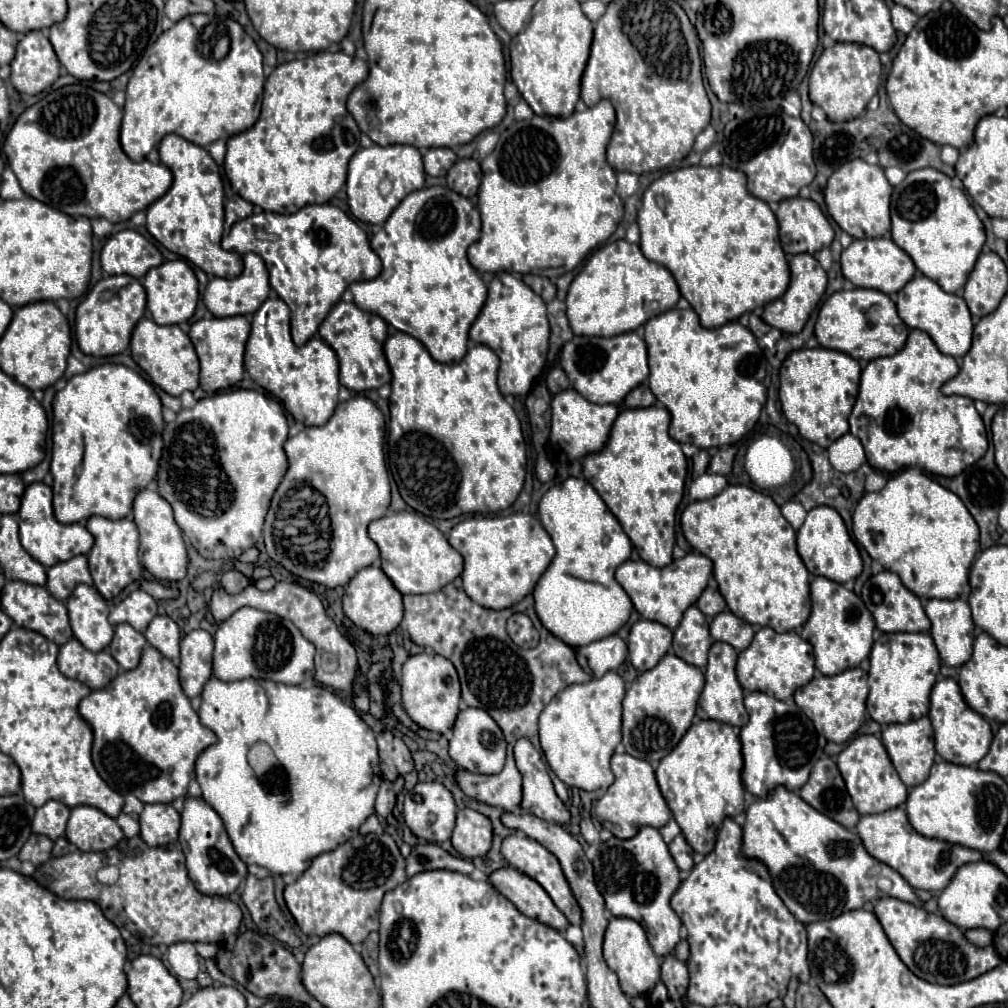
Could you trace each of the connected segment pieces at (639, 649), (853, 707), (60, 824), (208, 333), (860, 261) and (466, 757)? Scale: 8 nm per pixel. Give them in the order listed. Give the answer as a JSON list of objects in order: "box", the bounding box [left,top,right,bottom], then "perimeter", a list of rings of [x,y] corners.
[{"box":[628,619,672,673],"perimeter":[[[640,619],[632,625],[628,635],[628,659],[638,673],[654,667],[670,649],[672,631],[660,623]]]},{"box":[794,667,868,743],"perimeter":[[[860,667],[846,669],[838,675],[822,675],[814,677],[808,685],[800,687],[794,693],[796,705],[802,709],[807,717],[813,722],[817,733],[828,741],[844,743],[848,741],[867,718],[866,699],[868,697],[868,673]]]},{"box":[32,801,68,841],"perimeter":[[[48,801],[40,809],[36,809],[32,831],[38,835],[46,835],[52,841],[64,835],[68,821],[68,807],[60,801]]]},{"box":[188,315,250,393],"perimeter":[[[244,315],[236,317],[212,317],[212,319],[200,319],[192,323],[188,337],[194,343],[194,349],[200,359],[200,387],[208,393],[228,389],[236,385],[244,375],[244,345],[250,335],[250,321]]]},{"box":[840,239,916,295],"perimeter":[[[854,239],[850,247],[842,251],[840,257],[842,275],[852,281],[856,287],[878,289],[886,295],[900,291],[916,273],[914,261],[892,241],[892,239]]]},{"box":[450,707,506,775],"perimeter":[[[468,707],[458,713],[452,729],[452,739],[450,739],[450,757],[458,767],[472,773],[494,775],[502,771],[504,757],[506,757],[506,741],[496,721],[484,709]]]}]

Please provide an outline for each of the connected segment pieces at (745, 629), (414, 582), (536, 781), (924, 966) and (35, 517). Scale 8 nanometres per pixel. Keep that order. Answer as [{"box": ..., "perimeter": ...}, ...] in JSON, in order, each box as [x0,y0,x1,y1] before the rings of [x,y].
[{"box":[710,611,754,649],"perimeter":[[[722,611],[710,621],[710,635],[716,641],[730,643],[734,649],[746,649],[754,637],[752,625],[736,617],[732,611]]]},{"box":[368,511,462,595],"perimeter":[[[416,511],[388,513],[368,525],[370,539],[380,547],[382,571],[402,595],[434,593],[462,573],[462,555],[446,537]]]},{"box":[514,739,572,825],"perimeter":[[[520,739],[514,745],[514,757],[524,777],[524,783],[522,783],[524,795],[522,795],[520,807],[550,823],[558,823],[558,825],[570,823],[572,815],[556,795],[548,769],[540,759],[540,753],[532,747],[528,739]]]},{"box":[874,897,1002,985],"perimeter":[[[882,897],[874,903],[874,915],[878,917],[880,925],[884,927],[884,933],[888,935],[890,943],[894,945],[904,965],[916,977],[928,983],[938,983],[938,985],[964,983],[994,969],[1002,961],[992,945],[986,949],[980,949],[968,943],[962,929],[948,923],[944,917],[928,913],[926,909],[914,907],[906,901],[900,901],[894,897]]]},{"box":[20,483,94,567],"perimeter":[[[32,483],[26,487],[20,505],[20,541],[22,547],[44,567],[52,567],[58,561],[72,559],[74,555],[86,555],[94,545],[94,537],[82,523],[62,524],[52,513],[52,489],[44,483]]]}]

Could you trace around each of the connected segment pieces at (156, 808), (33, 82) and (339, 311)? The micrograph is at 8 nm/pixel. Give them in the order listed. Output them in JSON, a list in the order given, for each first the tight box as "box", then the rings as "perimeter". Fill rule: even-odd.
[{"box":[140,803,180,847],"perimeter":[[[152,803],[144,805],[140,813],[140,837],[152,847],[166,845],[178,839],[180,813],[172,805]]]},{"box":[10,31,60,95],"perimeter":[[[46,31],[26,33],[18,43],[16,57],[10,67],[10,81],[18,93],[36,95],[50,87],[58,79],[60,63]]]},{"box":[318,301,390,391],"perimeter":[[[338,301],[320,325],[318,333],[336,351],[340,363],[340,383],[344,387],[348,387],[350,391],[368,391],[390,383],[390,367],[382,349],[388,335],[388,325],[382,317],[366,313],[354,303]]]}]

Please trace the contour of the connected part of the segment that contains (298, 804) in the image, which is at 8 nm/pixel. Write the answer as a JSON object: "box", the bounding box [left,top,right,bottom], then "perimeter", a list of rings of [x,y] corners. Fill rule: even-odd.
{"box":[196,677,382,875],"perimeter":[[[210,677],[200,695],[200,723],[212,729],[218,737],[218,743],[204,749],[196,759],[196,781],[202,787],[202,799],[206,799],[206,803],[210,803],[210,807],[222,817],[226,833],[240,859],[246,865],[260,865],[274,875],[300,875],[314,857],[332,851],[334,847],[350,839],[368,819],[368,815],[374,813],[374,801],[382,781],[378,771],[380,761],[376,751],[376,739],[364,719],[352,707],[344,705],[342,699],[336,697],[330,689],[318,684],[306,686],[303,683],[284,685],[270,680],[259,682],[256,679],[226,683]],[[268,701],[270,717],[276,729],[276,744],[273,744],[273,750],[286,775],[286,789],[282,791],[266,789],[246,761],[248,749],[256,741],[264,739],[264,717],[268,717]]]}

